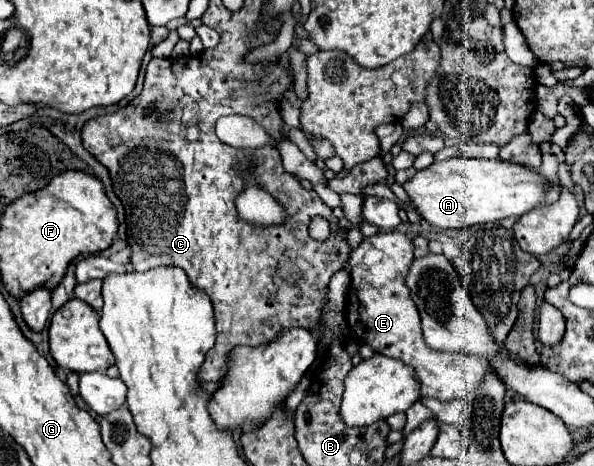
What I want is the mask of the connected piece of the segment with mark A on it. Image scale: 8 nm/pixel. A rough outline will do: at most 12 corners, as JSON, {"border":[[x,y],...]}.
{"border":[[435,161],[405,181],[437,229],[521,217],[553,203],[533,169]]}

